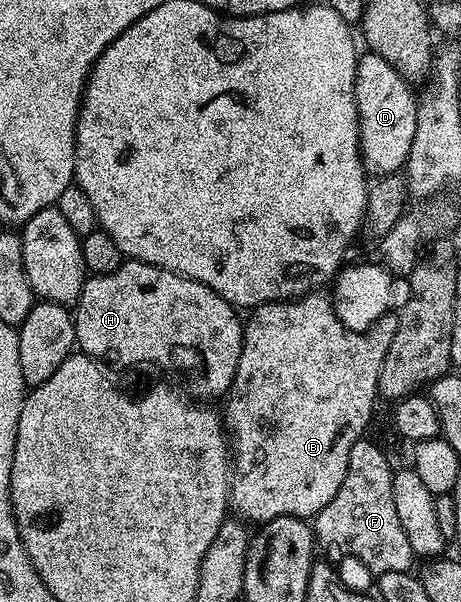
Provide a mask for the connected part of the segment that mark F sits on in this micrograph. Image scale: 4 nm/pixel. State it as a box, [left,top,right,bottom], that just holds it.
[314,440,414,576]

